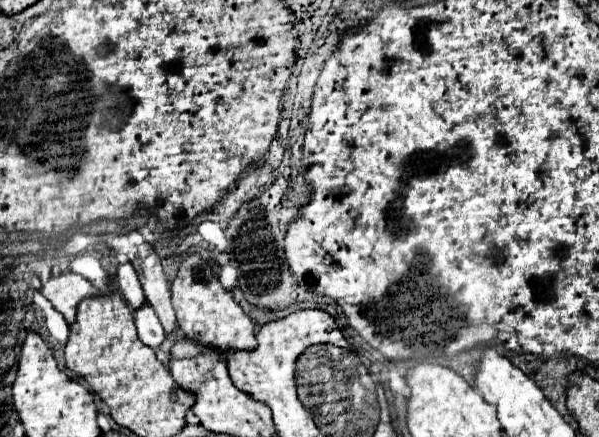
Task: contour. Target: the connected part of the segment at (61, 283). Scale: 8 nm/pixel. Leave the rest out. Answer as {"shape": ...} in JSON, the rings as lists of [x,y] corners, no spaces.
{"shape":[[[69,273],[69,275],[51,277],[47,283],[43,283],[41,293],[53,303],[53,307],[65,317],[65,321],[73,325],[75,315],[77,315],[77,305],[85,297],[97,297],[99,289],[93,287],[81,275]]]}

